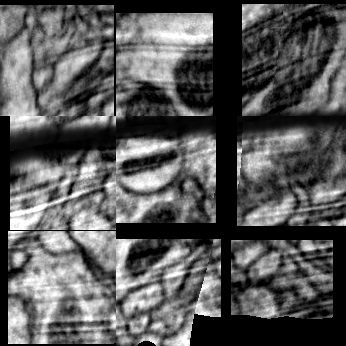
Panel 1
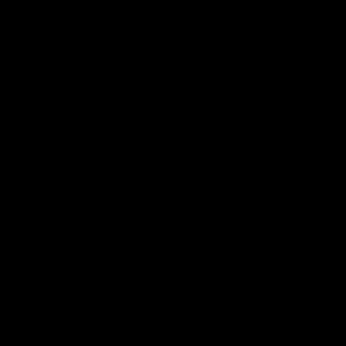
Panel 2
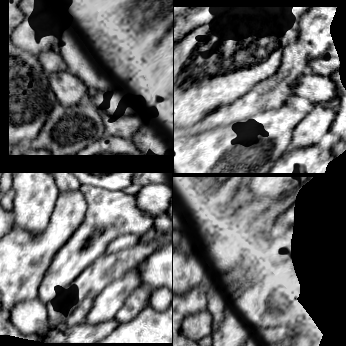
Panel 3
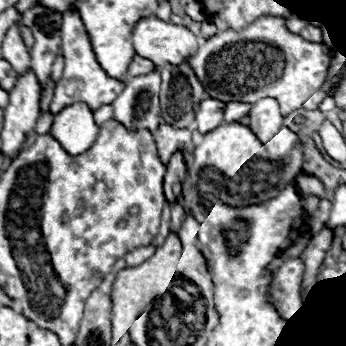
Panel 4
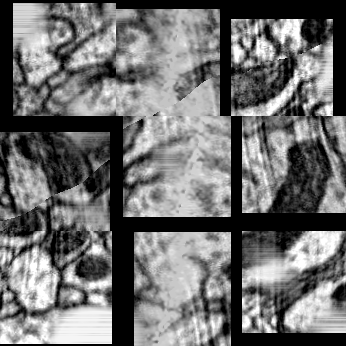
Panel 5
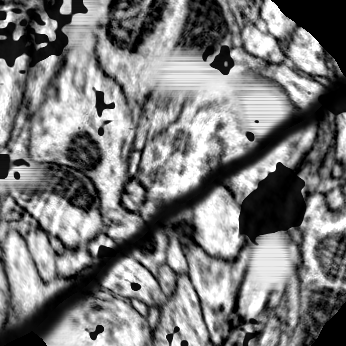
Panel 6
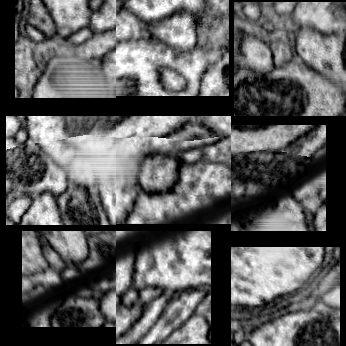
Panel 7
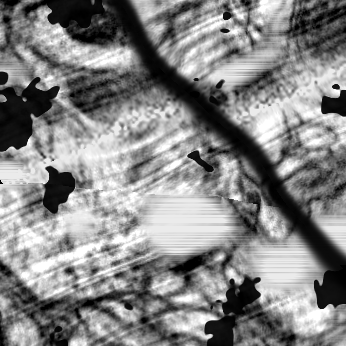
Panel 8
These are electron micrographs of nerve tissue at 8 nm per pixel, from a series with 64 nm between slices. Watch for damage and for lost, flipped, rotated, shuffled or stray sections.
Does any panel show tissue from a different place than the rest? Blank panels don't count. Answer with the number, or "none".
none

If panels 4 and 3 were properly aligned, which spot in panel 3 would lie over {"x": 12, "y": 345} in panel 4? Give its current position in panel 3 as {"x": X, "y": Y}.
{"x": 317, "y": 165}

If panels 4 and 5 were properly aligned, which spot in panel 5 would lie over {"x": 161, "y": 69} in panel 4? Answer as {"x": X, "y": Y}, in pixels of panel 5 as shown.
{"x": 59, "y": 268}

